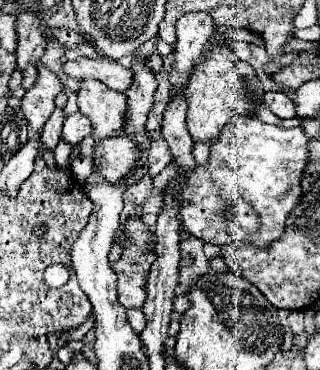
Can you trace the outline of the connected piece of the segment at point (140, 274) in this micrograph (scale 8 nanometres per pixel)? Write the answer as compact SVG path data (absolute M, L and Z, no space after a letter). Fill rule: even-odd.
M138 216L126 218L126 240L122 258L112 266L118 274L120 304L126 308L142 306L146 292L142 290L144 276L150 270L154 252L146 252L148 242L152 242L152 230L138 220Z

